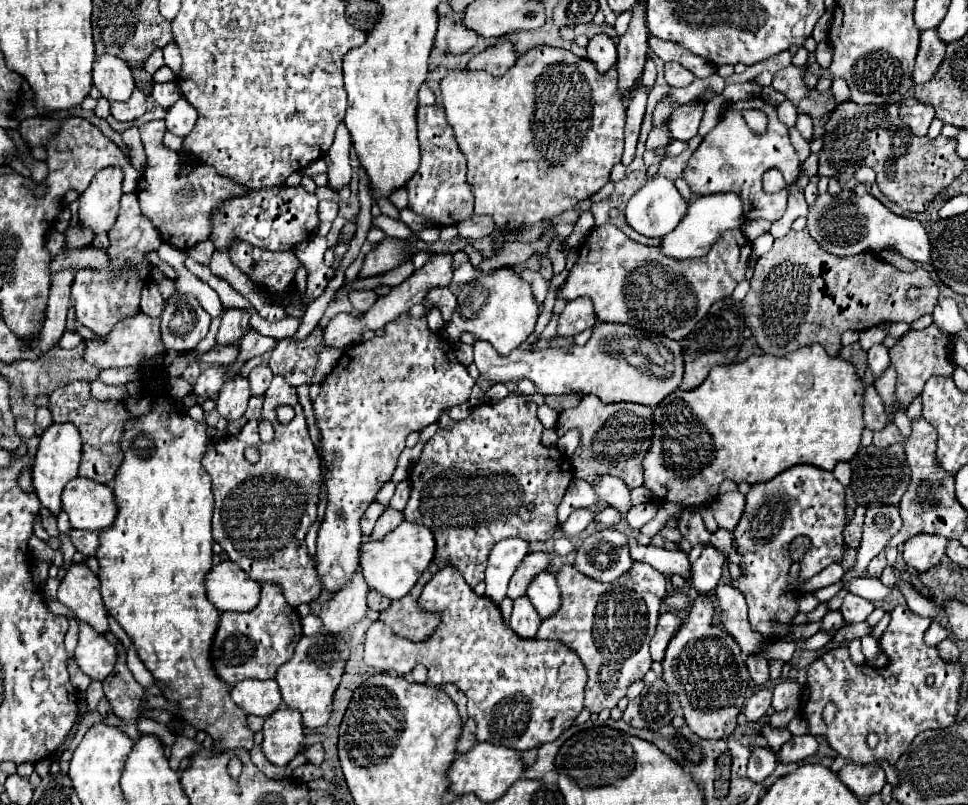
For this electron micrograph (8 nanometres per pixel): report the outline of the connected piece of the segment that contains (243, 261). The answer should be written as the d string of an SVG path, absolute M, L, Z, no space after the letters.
M234 240L228 252L234 266L244 266L240 270L246 272L252 282L262 284L262 288L278 298L288 296L294 286L294 276L302 266L292 250L268 252L240 240Z

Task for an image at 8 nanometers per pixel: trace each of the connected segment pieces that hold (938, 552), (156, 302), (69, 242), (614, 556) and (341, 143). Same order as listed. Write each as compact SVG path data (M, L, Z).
M916 534L914 538L904 542L902 558L910 568L924 572L930 566L936 566L940 562L940 558L944 556L946 542L948 542L946 538L938 538L930 534Z
M151 281L144 286L140 308L148 316L160 316L162 314L162 310L164 310L164 298L160 294L159 284L157 282Z
M70 226L66 230L66 246L68 250L76 250L82 246L90 246L94 238L94 232L90 228L82 228L82 226Z
M602 528L588 536L576 550L574 568L598 582L614 582L632 568L626 534L616 528Z
M338 124L334 144L328 150L328 154L324 156L324 160L328 164L328 180L330 180L334 190L342 188L344 184L350 184L350 174L352 174L352 170L350 170L350 148L352 148L350 132L346 130L344 124Z

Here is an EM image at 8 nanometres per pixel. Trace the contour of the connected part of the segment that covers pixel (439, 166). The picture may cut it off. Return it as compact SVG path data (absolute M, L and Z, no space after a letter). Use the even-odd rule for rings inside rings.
M420 106L418 108L418 138L422 164L414 178L406 184L410 204L408 208L416 214L426 216L436 226L454 226L462 218L474 214L474 196L466 182L466 158L458 148L452 126L446 120L442 106Z

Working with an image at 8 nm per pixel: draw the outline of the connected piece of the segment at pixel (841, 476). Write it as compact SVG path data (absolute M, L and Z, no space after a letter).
M840 462L840 464L834 468L832 474L836 476L836 480L838 480L840 484L850 486L850 482L852 482L852 468L850 468L848 462Z

